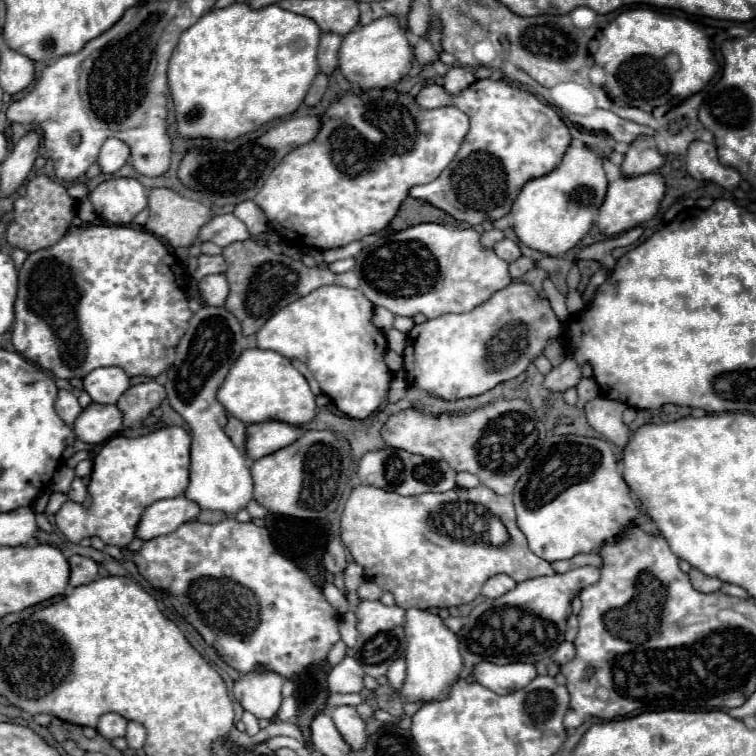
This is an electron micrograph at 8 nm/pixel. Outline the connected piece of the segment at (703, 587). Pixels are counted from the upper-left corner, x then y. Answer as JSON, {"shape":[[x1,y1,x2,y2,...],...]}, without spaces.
{"shape":[[691,569,689,577,691,577,691,585,693,585,697,591,701,591,701,593,713,593,713,591,719,591,721,585,723,585,719,579,707,577,707,575,703,575,703,573,697,571,697,569]]}

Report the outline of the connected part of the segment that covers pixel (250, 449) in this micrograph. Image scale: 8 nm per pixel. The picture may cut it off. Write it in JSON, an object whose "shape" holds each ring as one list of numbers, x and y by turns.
{"shape":[[265,421,249,425,245,435,245,455,255,461,263,455,271,455,271,451,287,447,287,443,293,443,299,435,299,429,279,421]]}

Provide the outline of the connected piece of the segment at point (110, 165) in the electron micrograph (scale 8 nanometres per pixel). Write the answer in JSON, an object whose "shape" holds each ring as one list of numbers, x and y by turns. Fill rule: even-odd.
{"shape":[[111,137,111,139,107,139,107,141,103,143,97,163,101,165,101,173,113,175,113,173,117,173,127,161,129,161,129,147,127,147,123,141]]}

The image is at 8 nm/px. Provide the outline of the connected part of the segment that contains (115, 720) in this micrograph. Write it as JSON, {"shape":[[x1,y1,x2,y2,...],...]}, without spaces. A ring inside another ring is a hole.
{"shape":[[105,713,99,723,97,723,97,733,101,737,105,737,107,741,113,741,117,737,125,737,125,727,127,727,127,721,117,715,117,713]]}

